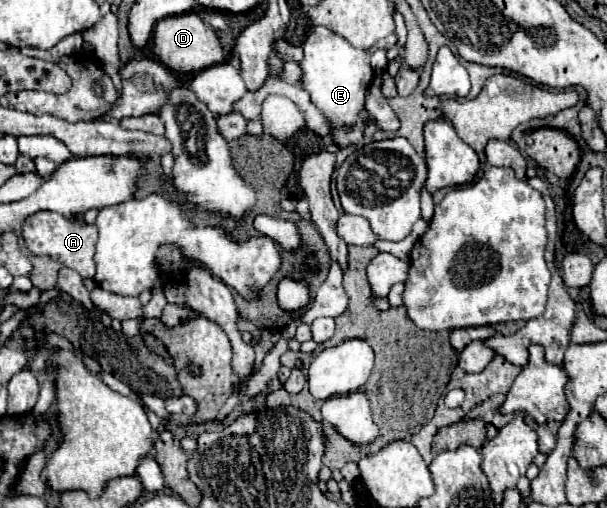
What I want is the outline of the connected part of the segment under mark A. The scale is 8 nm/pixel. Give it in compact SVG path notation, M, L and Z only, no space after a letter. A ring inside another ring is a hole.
M36 212L28 216L22 224L22 238L26 248L36 256L50 256L58 262L62 262L66 268L76 270L84 278L94 278L96 264L94 264L94 250L98 240L98 228L94 224L86 224L80 214L74 214L70 218L58 214L58 212Z

